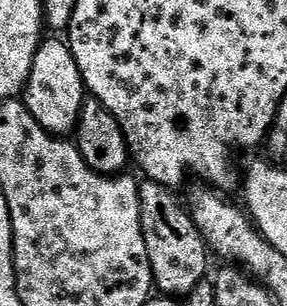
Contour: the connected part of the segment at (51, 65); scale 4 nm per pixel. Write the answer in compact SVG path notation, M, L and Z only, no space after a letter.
M47 41L38 51L38 58L34 61L34 70L30 73L30 79L24 91L24 101L32 112L32 116L48 133L55 136L70 136L77 131L78 117L82 115L82 108L88 101L88 91L82 82L80 68L65 41Z

